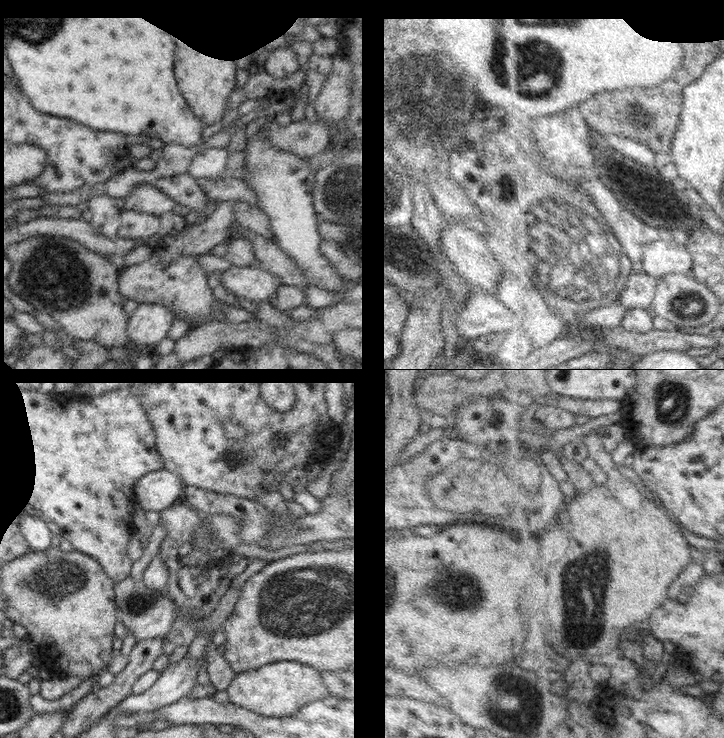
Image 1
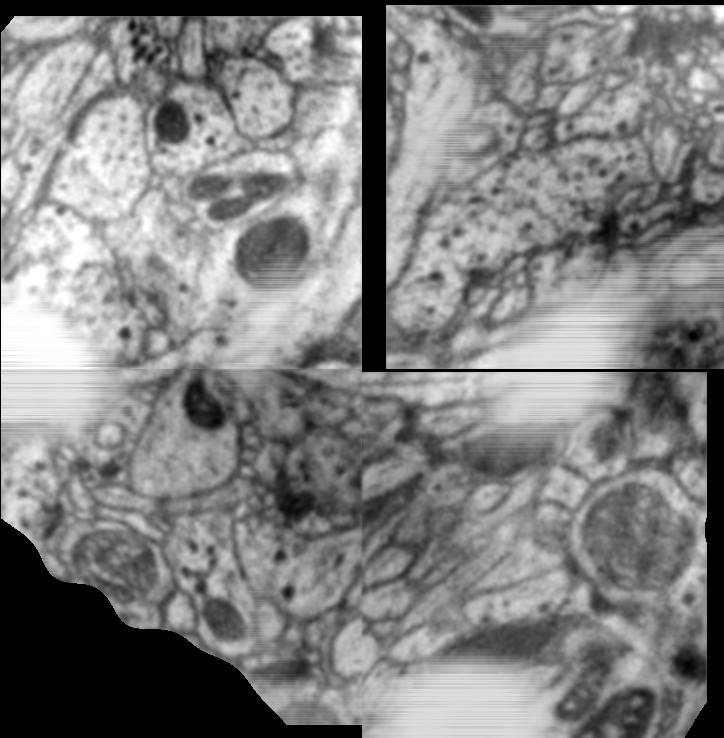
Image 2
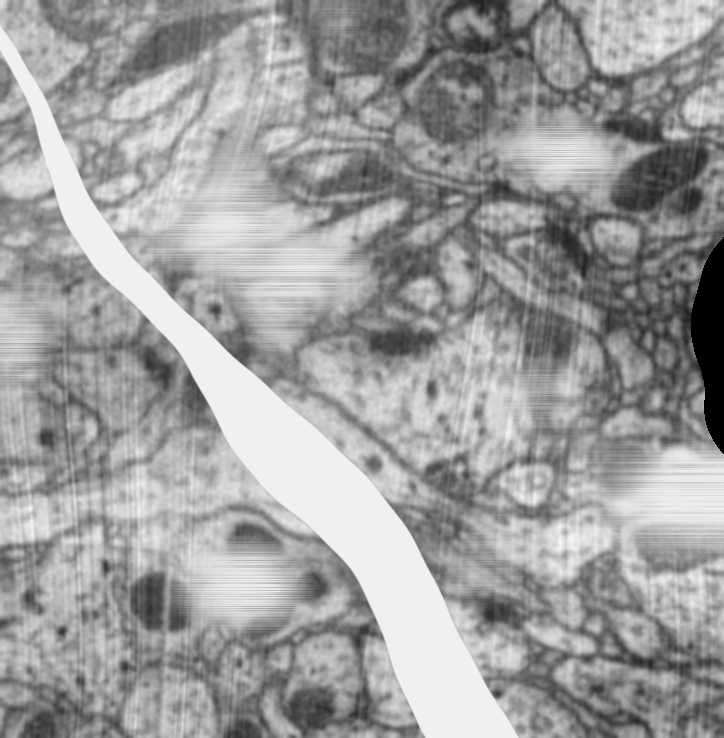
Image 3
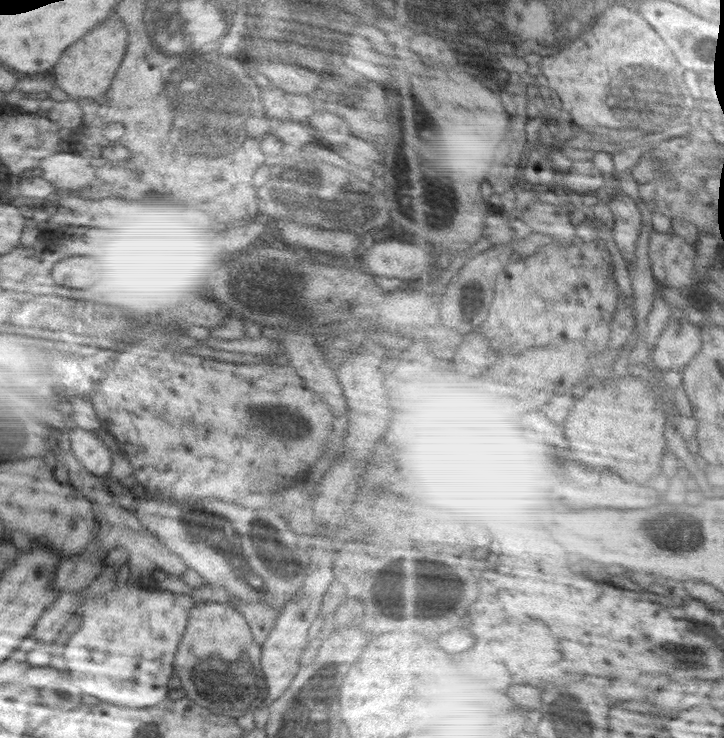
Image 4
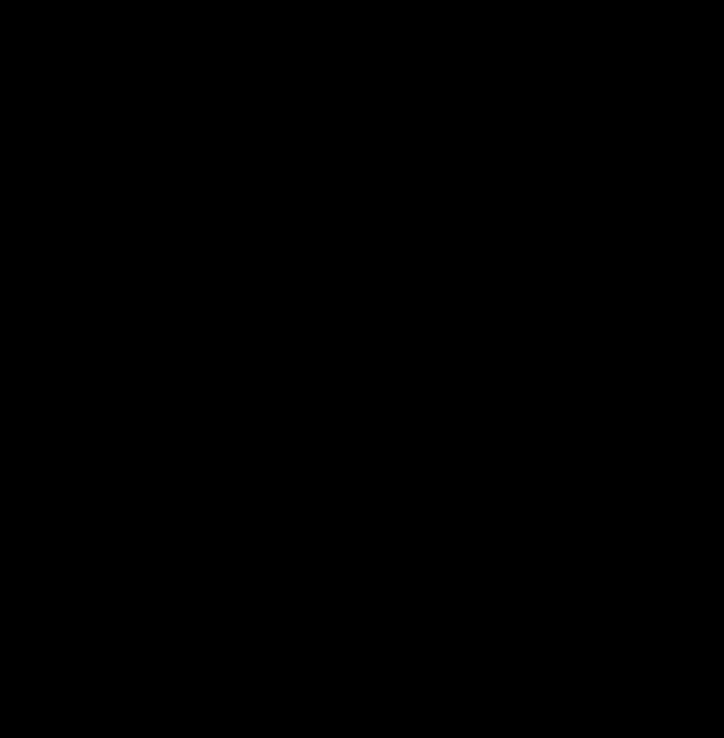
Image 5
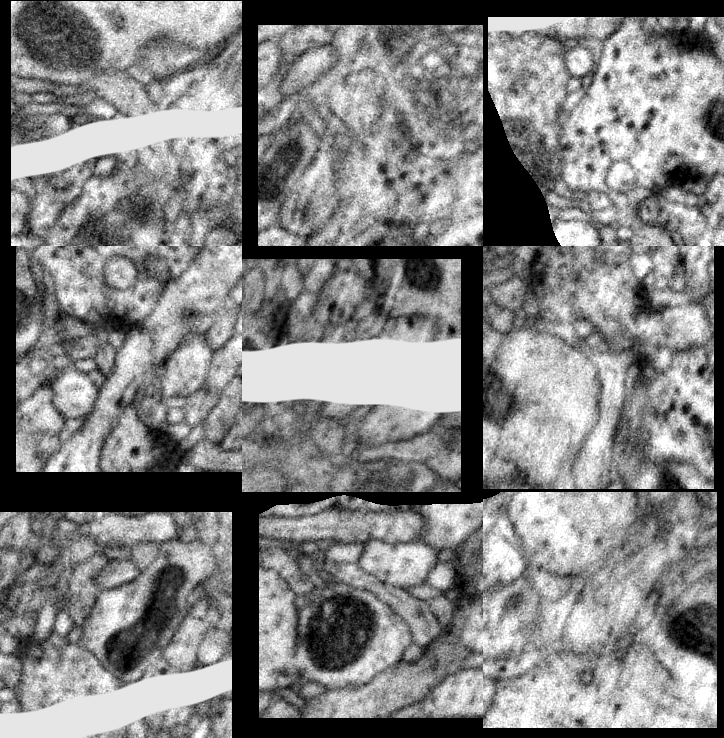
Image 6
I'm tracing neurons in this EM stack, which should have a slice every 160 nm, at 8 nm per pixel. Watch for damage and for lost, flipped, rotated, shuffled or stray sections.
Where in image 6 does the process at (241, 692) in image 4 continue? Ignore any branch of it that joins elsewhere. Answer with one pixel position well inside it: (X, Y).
(467, 693)

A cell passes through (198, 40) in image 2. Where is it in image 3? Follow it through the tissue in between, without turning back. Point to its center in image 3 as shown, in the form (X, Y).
(269, 708)

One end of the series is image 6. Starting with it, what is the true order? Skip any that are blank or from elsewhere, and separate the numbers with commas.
6, 1, 2, 3, 4

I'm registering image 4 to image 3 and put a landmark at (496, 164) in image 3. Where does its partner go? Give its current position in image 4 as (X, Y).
(157, 172)

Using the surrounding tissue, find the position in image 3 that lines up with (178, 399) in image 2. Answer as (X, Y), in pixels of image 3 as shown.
(54, 470)

